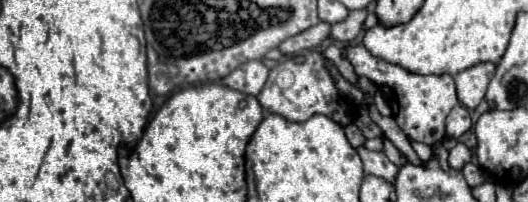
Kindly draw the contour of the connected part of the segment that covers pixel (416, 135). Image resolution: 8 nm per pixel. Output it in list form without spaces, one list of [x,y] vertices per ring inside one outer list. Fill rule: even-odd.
[[[345,46],[341,48],[341,54],[351,62],[357,78],[369,78],[387,98],[387,104],[393,112],[395,122],[399,128],[413,140],[423,144],[435,144],[443,140],[445,136],[445,118],[459,104],[453,76],[441,74],[441,76],[419,76],[403,70],[401,66],[389,64],[385,60],[379,60],[371,56],[363,46]]]

